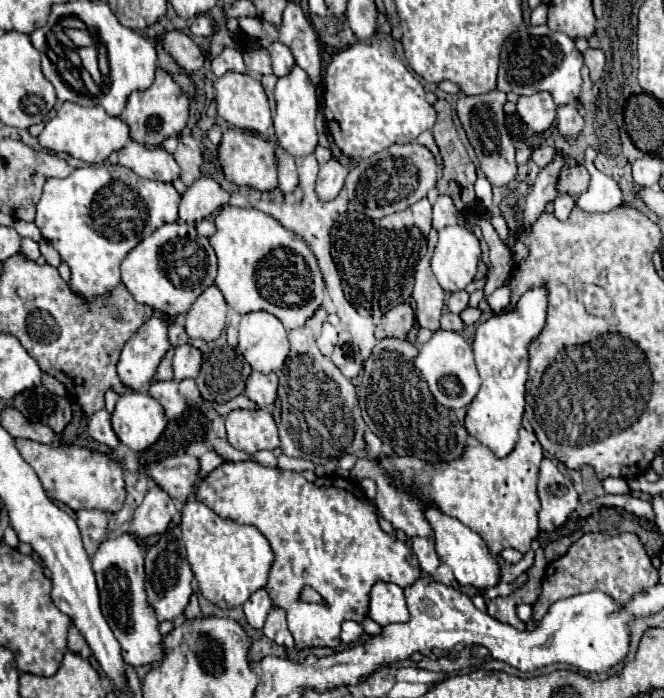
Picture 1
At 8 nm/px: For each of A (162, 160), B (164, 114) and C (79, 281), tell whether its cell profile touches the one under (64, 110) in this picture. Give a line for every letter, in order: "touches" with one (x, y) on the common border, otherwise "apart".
A: touches (123, 145)
B: touches (127, 126)
C: touches (95, 163)

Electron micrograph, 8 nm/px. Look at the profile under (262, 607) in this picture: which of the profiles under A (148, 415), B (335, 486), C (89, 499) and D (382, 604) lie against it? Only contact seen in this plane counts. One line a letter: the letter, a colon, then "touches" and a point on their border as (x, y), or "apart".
A: apart
B: touches (268, 596)
C: apart
D: apart

